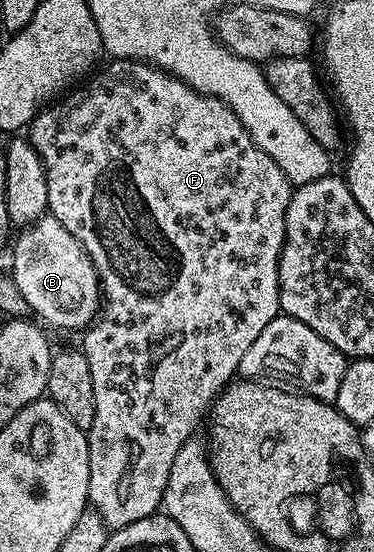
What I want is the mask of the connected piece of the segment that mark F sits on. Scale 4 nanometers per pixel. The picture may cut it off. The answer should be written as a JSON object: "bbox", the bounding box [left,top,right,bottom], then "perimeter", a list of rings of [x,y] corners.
{"bbox":[27,58,291,531],"perimeter":[[[123,58],[108,64],[110,66],[106,70],[98,69],[84,84],[42,108],[29,123],[27,137],[45,165],[48,213],[59,220],[59,224],[63,224],[63,228],[67,228],[75,240],[79,240],[87,256],[91,256],[93,266],[97,269],[97,278],[101,281],[103,305],[99,311],[100,317],[80,335],[79,349],[87,356],[95,392],[95,420],[91,420],[91,429],[87,432],[89,506],[96,510],[110,531],[115,531],[127,524],[135,524],[135,520],[158,513],[167,488],[167,476],[171,476],[171,464],[175,464],[179,448],[183,448],[183,444],[194,437],[197,417],[201,413],[202,417],[218,394],[234,381],[239,360],[243,360],[247,348],[251,348],[259,332],[263,332],[263,328],[267,328],[267,324],[281,314],[277,261],[285,239],[285,216],[291,184],[283,168],[279,168],[279,164],[275,164],[275,160],[271,160],[263,148],[253,143],[239,116],[235,116],[227,103],[192,90],[174,74],[168,74],[147,62]]]}

